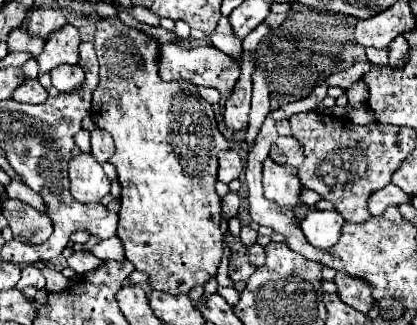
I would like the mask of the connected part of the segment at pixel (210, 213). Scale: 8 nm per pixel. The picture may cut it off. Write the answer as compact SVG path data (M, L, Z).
M105 18L105 20L97 22L97 32L95 32L93 44L95 44L95 54L99 56L99 66L101 66L99 72L105 72L105 76L99 78L99 84L93 92L91 118L99 128L107 130L115 140L115 154L109 158L109 162L117 168L117 176L119 176L119 184L121 184L121 210L119 210L117 236L123 242L125 258L137 270L149 274L149 286L153 290L161 290L161 292L167 292L167 294L187 294L193 286L205 286L209 282L209 278L213 278L217 274L217 268L221 264L221 256L223 256L223 242L221 242L221 230L219 230L221 198L215 192L215 180L217 180L217 154L221 150L229 148L229 140L223 138L223 134L217 128L217 122L215 122L215 116L213 116L213 106L197 96L197 86L191 86L189 82L179 82L179 80L161 82L161 78L157 74L157 60L159 60L157 40L153 40L151 36L145 36L137 28L125 26L121 20Z

